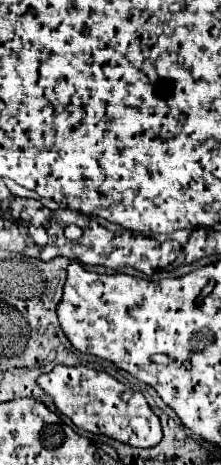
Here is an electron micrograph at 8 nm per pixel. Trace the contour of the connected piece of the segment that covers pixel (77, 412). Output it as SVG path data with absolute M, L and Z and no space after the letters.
M55 366L53 372L39 376L37 384L55 402L57 410L71 418L71 422L81 430L105 434L135 448L149 448L161 442L161 422L143 394L117 382L107 372L97 372L87 366Z

